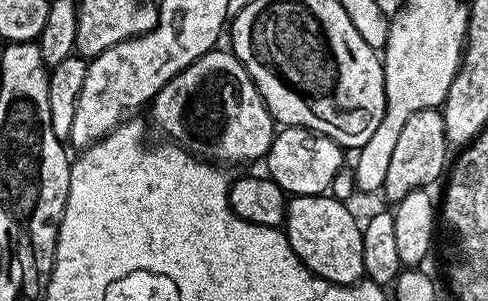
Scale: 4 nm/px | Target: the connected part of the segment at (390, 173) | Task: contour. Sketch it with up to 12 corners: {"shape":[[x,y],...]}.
{"shape":[[442,110],[413,113],[382,194],[430,188],[449,163]]}

